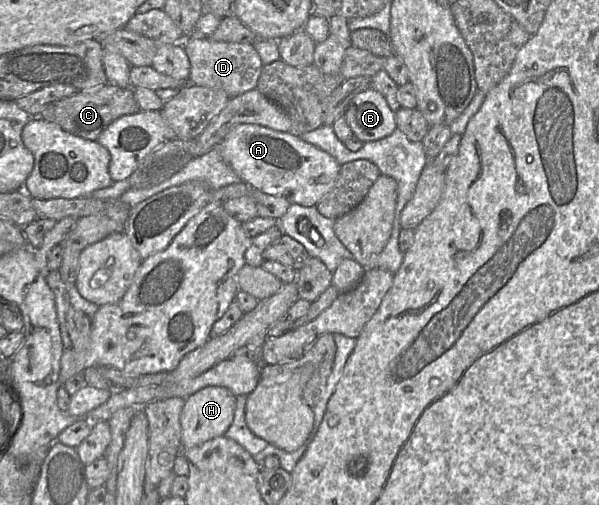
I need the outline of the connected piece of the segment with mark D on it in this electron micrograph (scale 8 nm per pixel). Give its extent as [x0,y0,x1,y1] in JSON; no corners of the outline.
[182,37,263,98]

